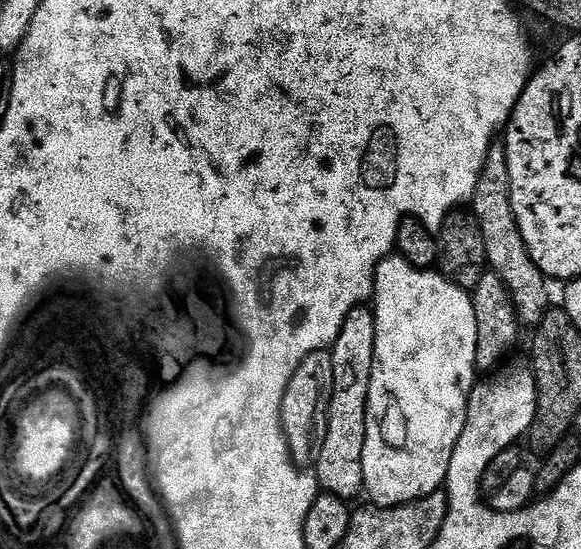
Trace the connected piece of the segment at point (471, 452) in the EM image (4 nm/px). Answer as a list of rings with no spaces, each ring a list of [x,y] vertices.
[[[530,369],[511,370],[508,374],[499,374],[492,382],[487,382],[482,386],[483,383],[474,391],[473,397],[470,399],[467,426],[463,429],[461,440],[456,444],[445,483],[445,493],[448,499],[471,498],[471,506],[476,506],[481,501],[483,474],[488,470],[490,463],[503,450],[516,445],[522,434],[524,437],[530,431],[531,427],[535,425],[539,412],[539,384]]]

